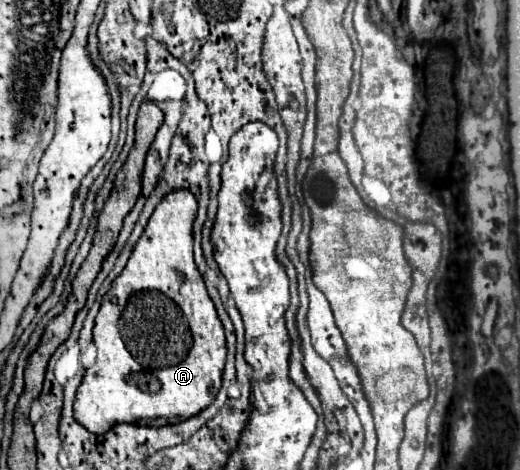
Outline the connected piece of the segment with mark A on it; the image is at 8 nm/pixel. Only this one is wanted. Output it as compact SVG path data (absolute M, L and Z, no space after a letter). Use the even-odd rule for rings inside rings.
M186 189L172 191L162 199L148 221L132 257L112 289L104 295L94 325L94 345L98 349L96 363L86 371L76 393L74 417L88 431L102 435L118 423L132 425L174 425L204 411L222 385L226 363L224 325L206 291L204 279L194 263L194 221L198 205L196 197Z

